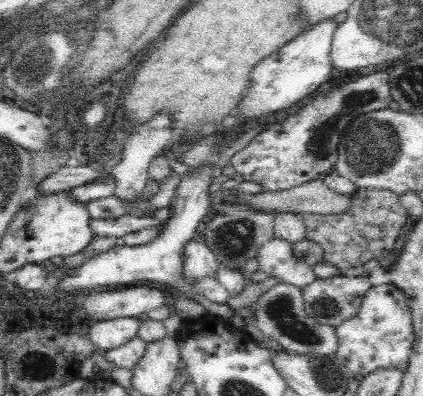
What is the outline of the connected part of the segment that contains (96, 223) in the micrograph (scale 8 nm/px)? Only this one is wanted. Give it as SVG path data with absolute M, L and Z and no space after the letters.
M125 214L117 218L107 217L106 219L90 218L89 226L92 233L98 237L124 237L130 232L141 230L147 227L162 228L163 221L154 220L154 218L146 216L146 218Z

